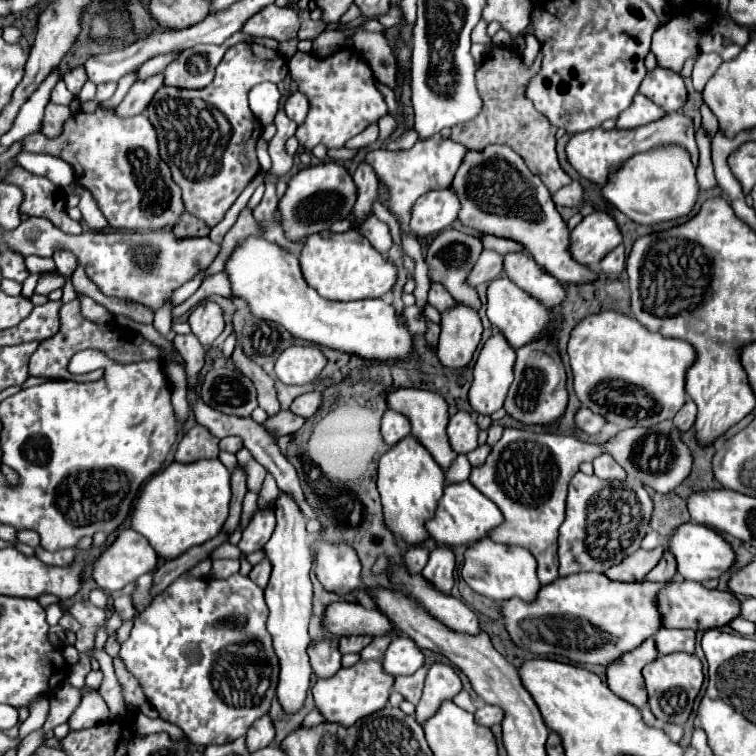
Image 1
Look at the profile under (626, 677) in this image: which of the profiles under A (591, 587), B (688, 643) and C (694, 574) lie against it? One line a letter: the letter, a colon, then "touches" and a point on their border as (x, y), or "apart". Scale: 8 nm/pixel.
A: touches (630, 650)
B: touches (656, 646)
C: apart

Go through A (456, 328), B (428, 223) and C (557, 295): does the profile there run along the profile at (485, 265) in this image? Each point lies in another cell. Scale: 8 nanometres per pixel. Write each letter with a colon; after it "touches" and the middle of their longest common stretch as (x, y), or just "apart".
A: apart
B: apart
C: touches (502, 265)

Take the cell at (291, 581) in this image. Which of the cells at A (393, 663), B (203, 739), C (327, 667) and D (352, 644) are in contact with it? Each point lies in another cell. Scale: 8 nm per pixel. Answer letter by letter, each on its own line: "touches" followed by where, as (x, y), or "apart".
A: apart
B: touches (272, 641)
C: touches (309, 657)
D: apart

